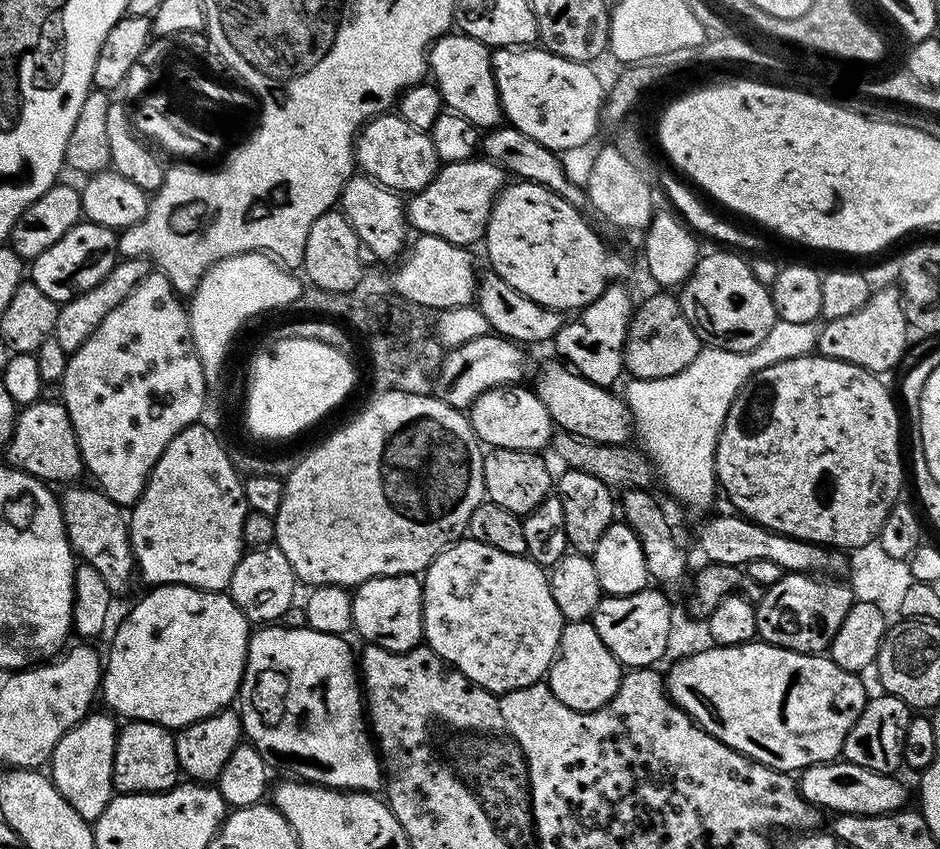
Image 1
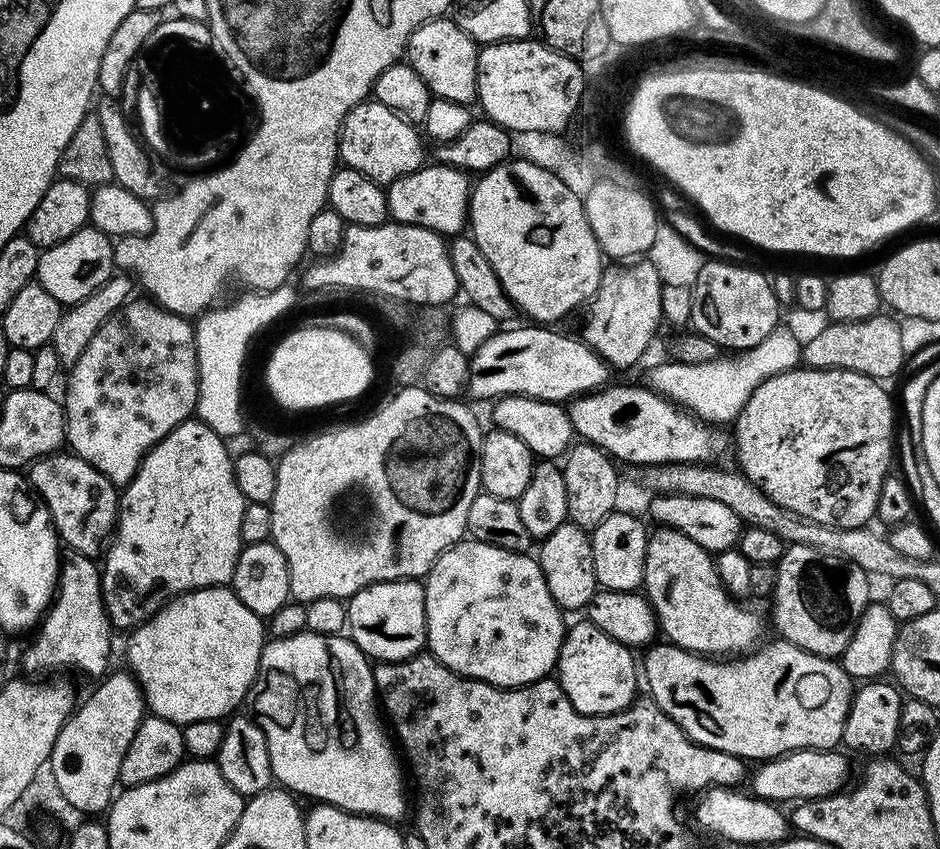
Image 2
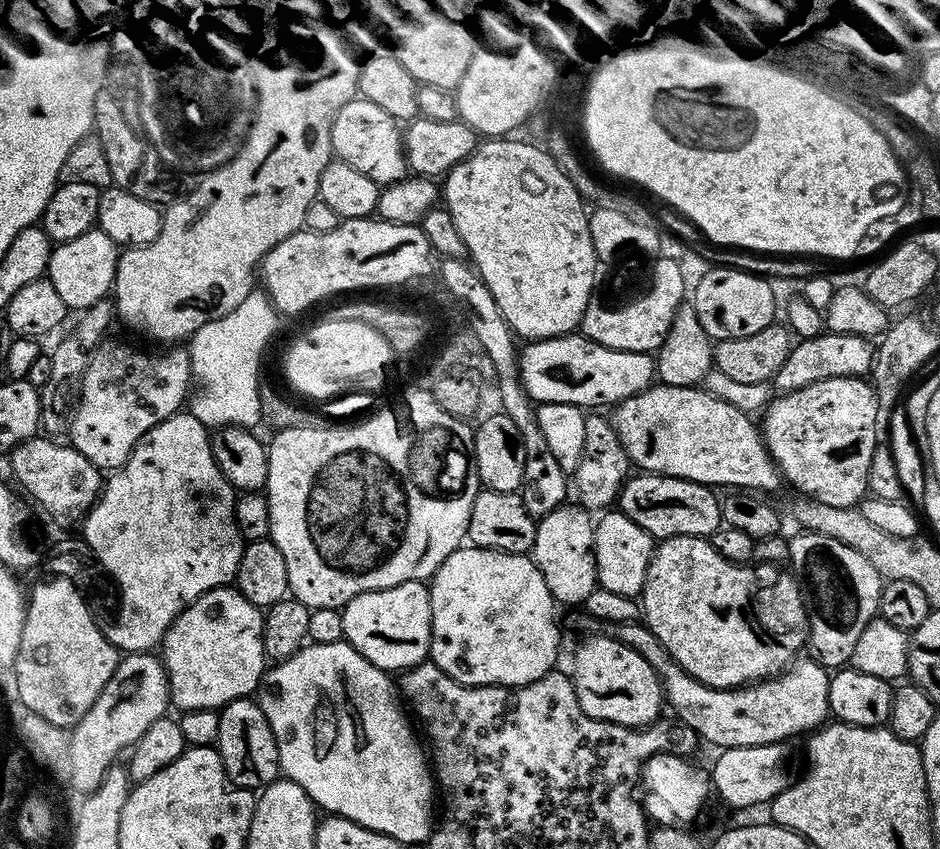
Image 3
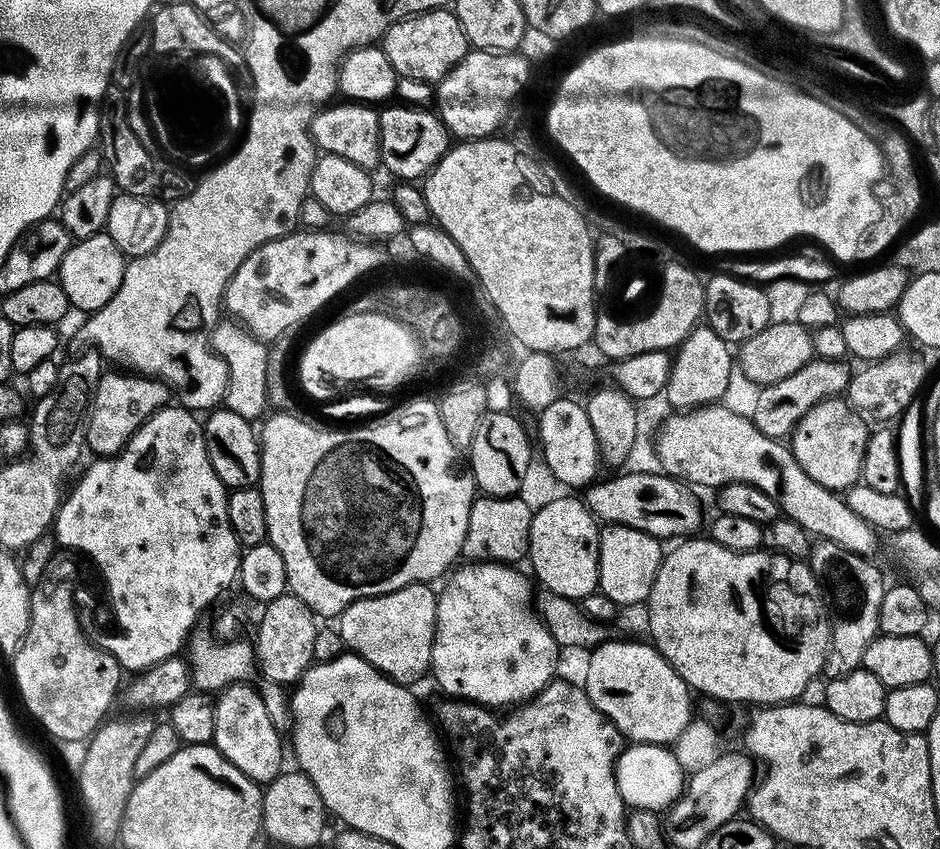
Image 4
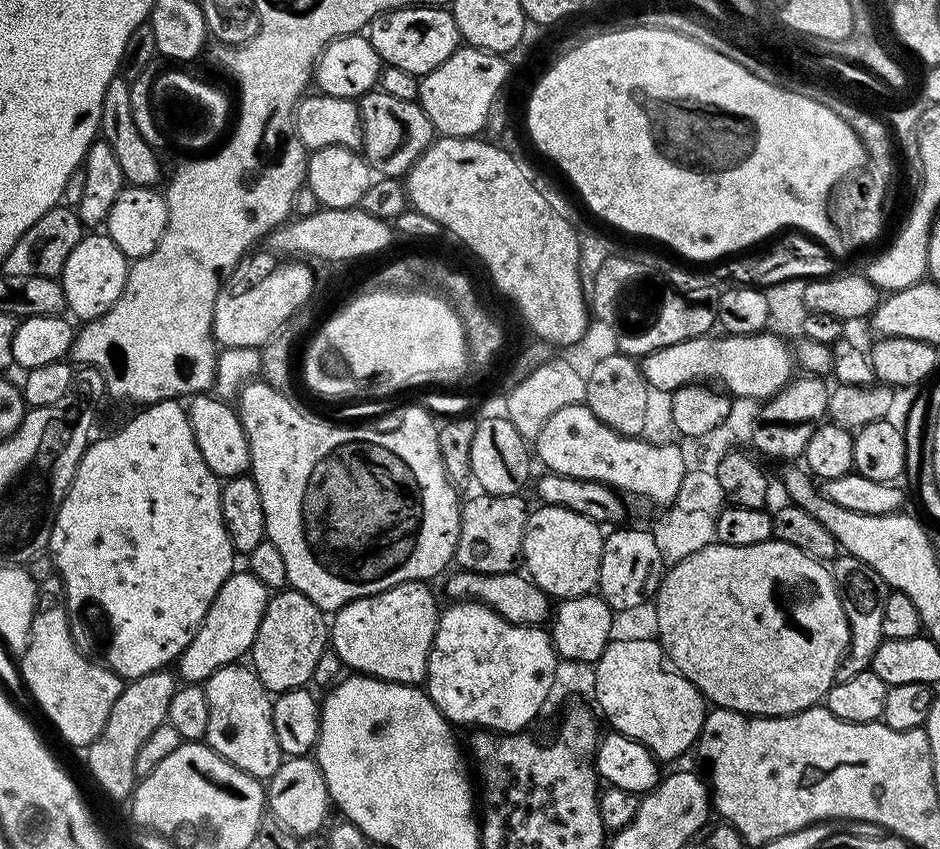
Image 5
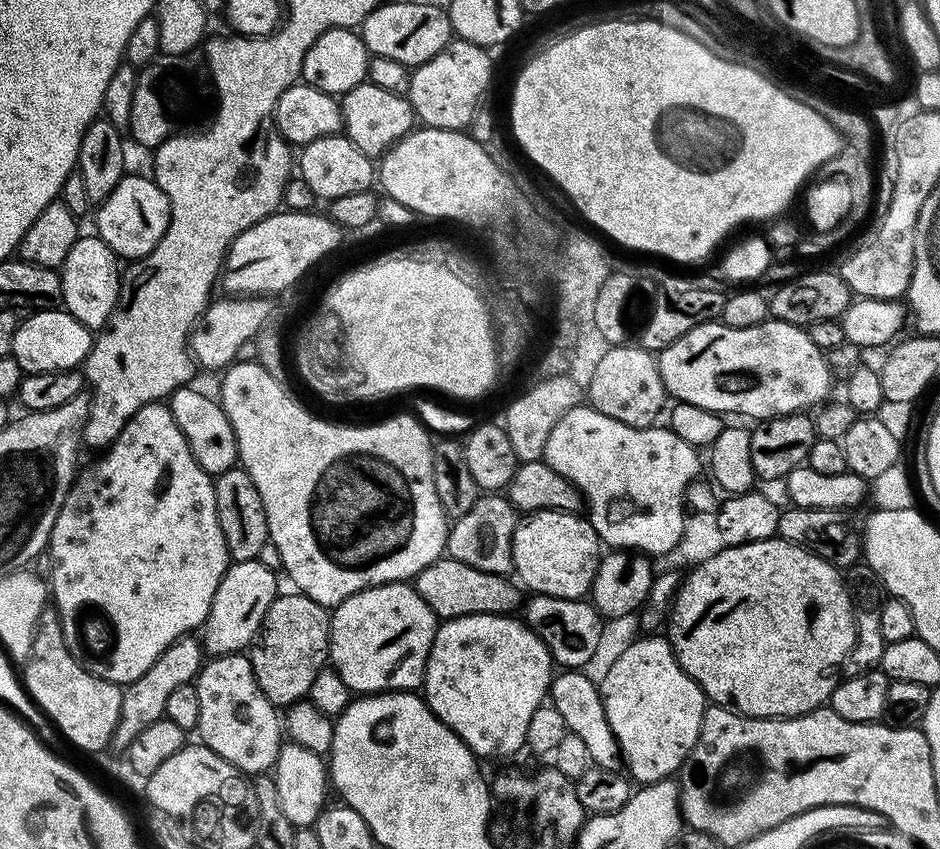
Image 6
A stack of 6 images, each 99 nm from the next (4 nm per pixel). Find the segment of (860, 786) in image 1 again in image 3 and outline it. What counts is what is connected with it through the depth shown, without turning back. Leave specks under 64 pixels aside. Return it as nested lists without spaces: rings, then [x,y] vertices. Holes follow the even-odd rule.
[[[763,744],[762,746],[738,746],[737,748],[726,748],[719,753],[716,765],[710,768],[712,786],[715,795],[721,796],[732,808],[752,808],[755,804],[771,805],[772,799],[782,794],[790,787],[788,780],[788,756],[784,753],[785,745]]]

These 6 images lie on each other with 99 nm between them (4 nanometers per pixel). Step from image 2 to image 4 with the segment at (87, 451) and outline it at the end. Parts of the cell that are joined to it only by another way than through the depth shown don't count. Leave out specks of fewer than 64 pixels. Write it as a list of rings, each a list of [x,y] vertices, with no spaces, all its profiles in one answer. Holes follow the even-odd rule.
[[[108,370],[105,371],[104,377],[98,382],[98,390],[92,399],[92,406],[88,409],[88,418],[86,421],[86,448],[90,453],[97,457],[101,456],[117,456],[124,447],[132,440],[135,434],[150,417],[165,407],[170,400],[170,389],[167,384],[163,384],[160,380],[151,380],[148,376],[138,376],[129,374],[124,370]]]

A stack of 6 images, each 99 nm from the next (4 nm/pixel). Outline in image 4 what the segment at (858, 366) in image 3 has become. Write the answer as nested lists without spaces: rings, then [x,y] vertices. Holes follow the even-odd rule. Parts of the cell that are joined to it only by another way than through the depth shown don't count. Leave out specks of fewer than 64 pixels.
[[[813,358],[802,370],[790,374],[790,378],[782,378],[782,382],[765,384],[759,389],[756,401],[752,404],[750,419],[762,434],[775,440],[791,437],[798,422],[818,402],[836,398],[845,391],[853,373],[848,370],[844,360],[821,360]]]

